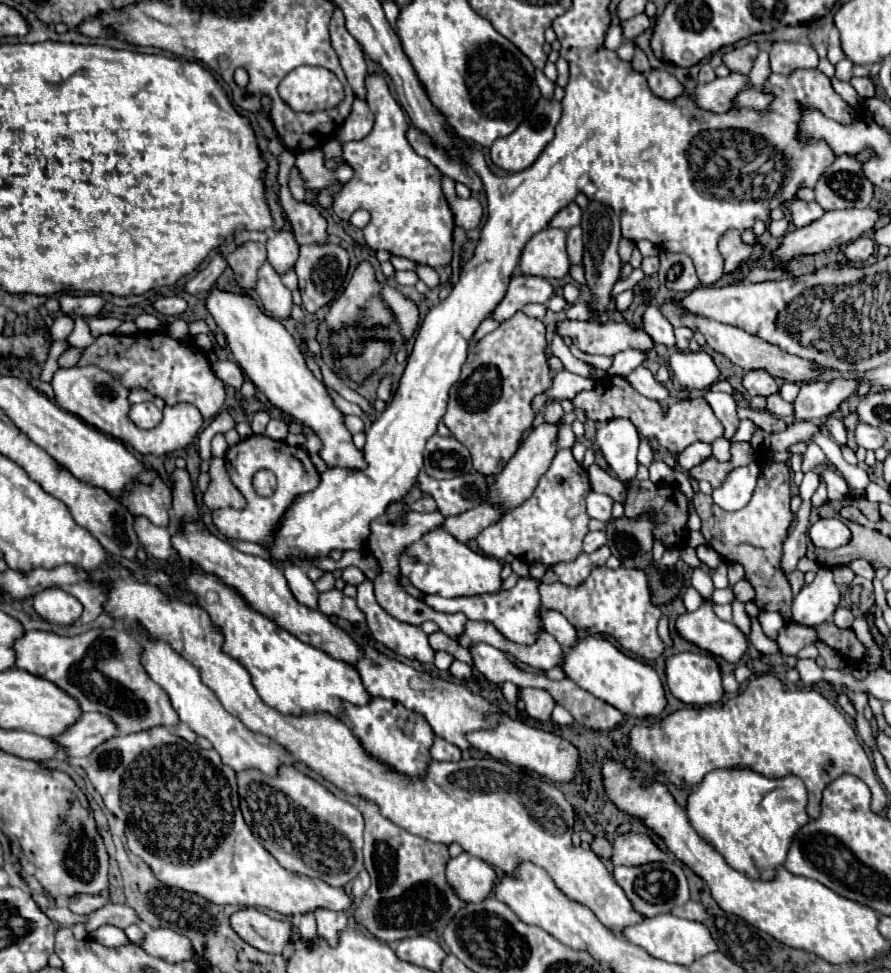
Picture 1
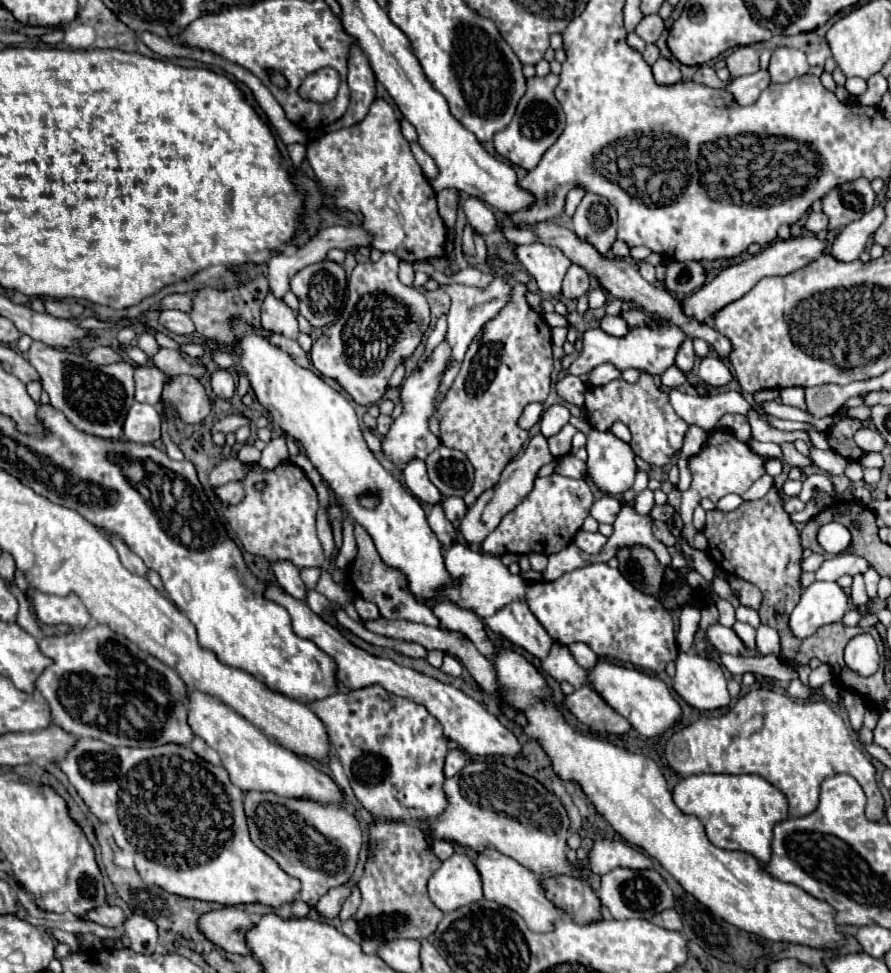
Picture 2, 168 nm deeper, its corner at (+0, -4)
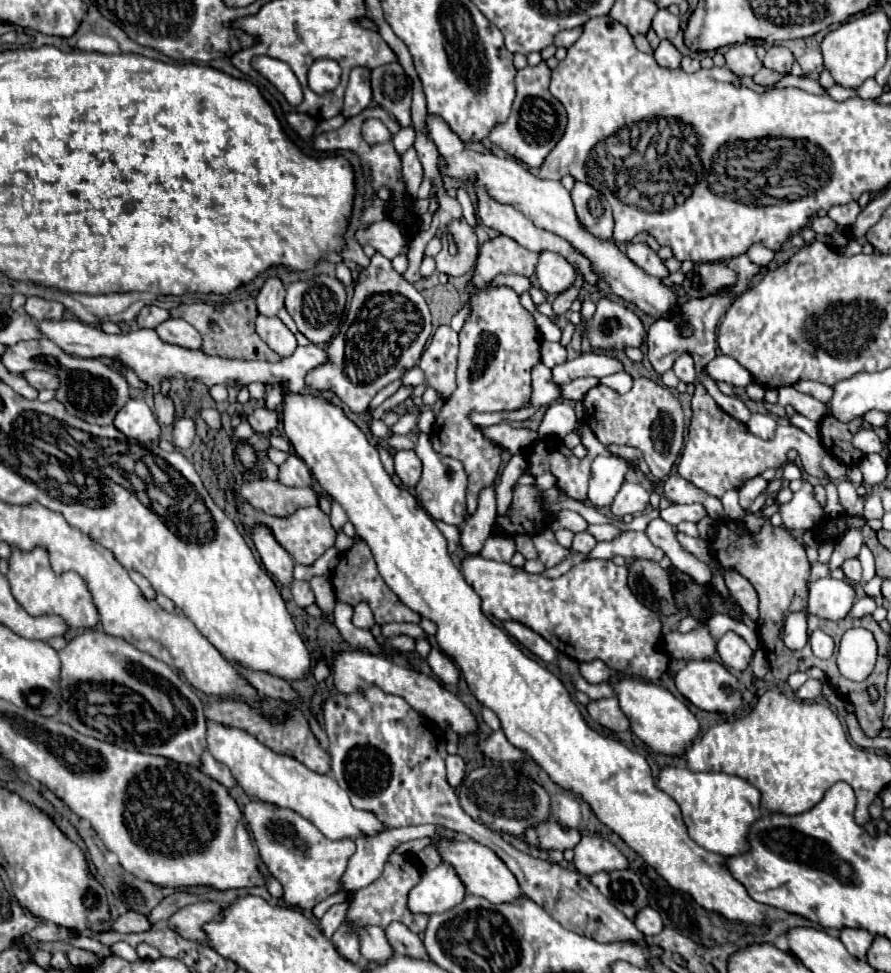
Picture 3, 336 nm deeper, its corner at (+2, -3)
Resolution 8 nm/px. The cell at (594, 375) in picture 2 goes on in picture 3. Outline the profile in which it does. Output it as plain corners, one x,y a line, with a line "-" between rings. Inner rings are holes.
577,378
577,380
561,386
561,400
571,400
571,402
583,400
587,390
597,384
599,384
597,378

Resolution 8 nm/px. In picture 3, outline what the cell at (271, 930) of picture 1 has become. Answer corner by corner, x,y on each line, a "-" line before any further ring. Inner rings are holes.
195,902
195,904
183,906
175,914
171,914
167,924
171,930
181,934
183,938
205,944
207,938
205,938
205,932
201,930
201,926
205,922
221,918
221,910
223,908
213,904
213,902

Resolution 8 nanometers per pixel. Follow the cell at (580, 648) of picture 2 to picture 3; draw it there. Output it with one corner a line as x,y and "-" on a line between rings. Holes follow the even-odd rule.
593,660
593,662
583,662
579,664
579,672
581,676
589,682
589,684
599,684
599,682
609,682
613,678
613,674
617,674
613,668
609,668
605,662
601,660

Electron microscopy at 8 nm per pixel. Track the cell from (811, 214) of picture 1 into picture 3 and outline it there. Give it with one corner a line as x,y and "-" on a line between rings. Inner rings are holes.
823,216
823,218
813,218
813,222
811,222
811,228
817,232
817,234
823,234
823,236
829,236
829,234
833,234
835,232
835,228
837,228
837,224
829,218
829,216

